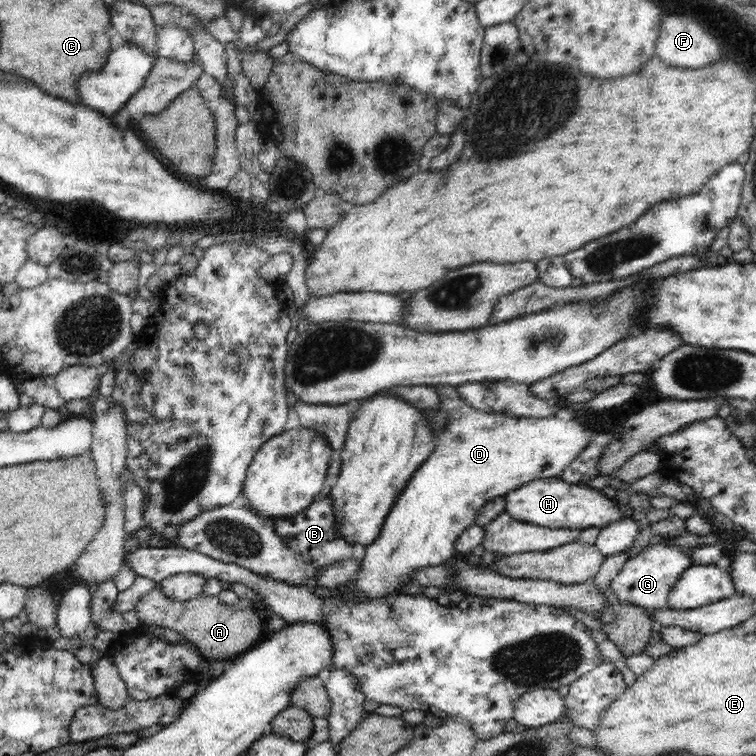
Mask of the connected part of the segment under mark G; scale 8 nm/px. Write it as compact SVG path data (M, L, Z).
M658 541L646 548L623 565L612 580L610 590L616 594L620 602L636 604L645 609L660 609L666 607L667 596L670 594L680 574L693 565L689 556L689 549L673 546L666 541Z

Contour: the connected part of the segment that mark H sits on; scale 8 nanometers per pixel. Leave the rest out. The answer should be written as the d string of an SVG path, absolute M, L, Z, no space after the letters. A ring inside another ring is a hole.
M559 477L531 480L505 495L505 512L522 522L552 529L576 529L580 532L588 528L602 529L623 520L625 515L617 503L587 485L564 482Z

